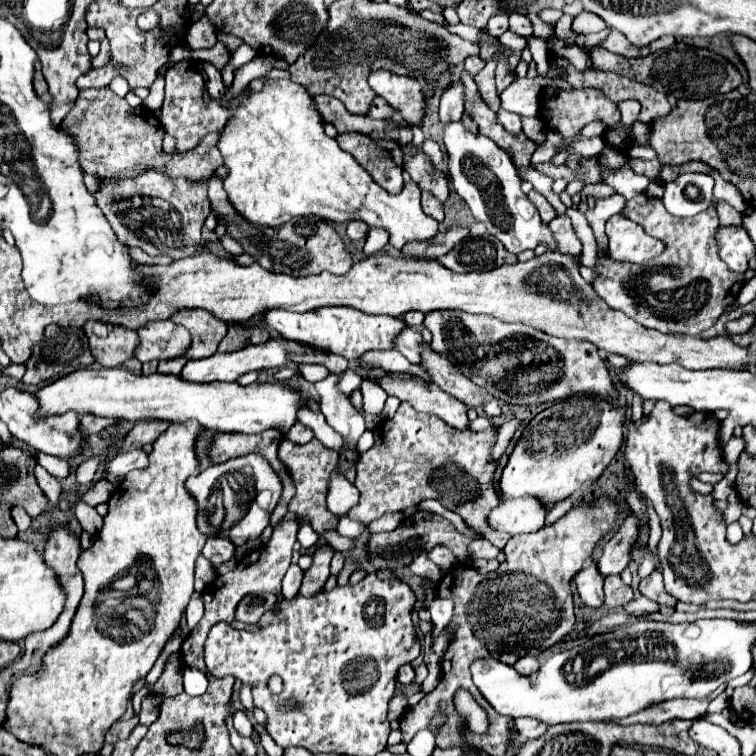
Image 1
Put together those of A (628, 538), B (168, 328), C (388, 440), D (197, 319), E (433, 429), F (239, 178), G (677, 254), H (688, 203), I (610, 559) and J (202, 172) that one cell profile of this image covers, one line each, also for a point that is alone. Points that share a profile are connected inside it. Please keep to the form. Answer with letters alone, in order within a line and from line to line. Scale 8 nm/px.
A I
B
C E
D
F
G
H
J

